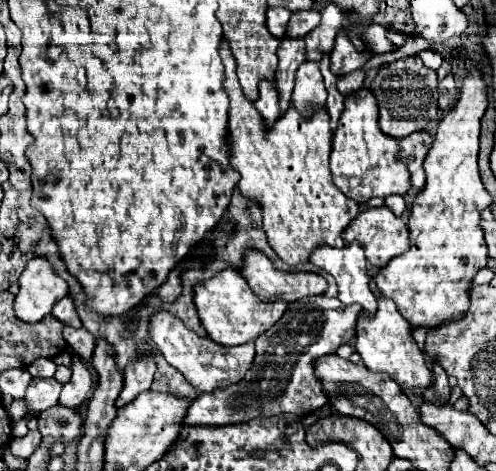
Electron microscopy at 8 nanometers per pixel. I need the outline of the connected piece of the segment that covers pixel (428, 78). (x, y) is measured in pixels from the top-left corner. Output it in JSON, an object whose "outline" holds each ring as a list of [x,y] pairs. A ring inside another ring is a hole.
{"outline":[[[403,57],[383,65],[371,83],[371,91],[379,105],[379,127],[385,135],[403,139],[437,119],[437,73],[425,67],[419,57]]]}

